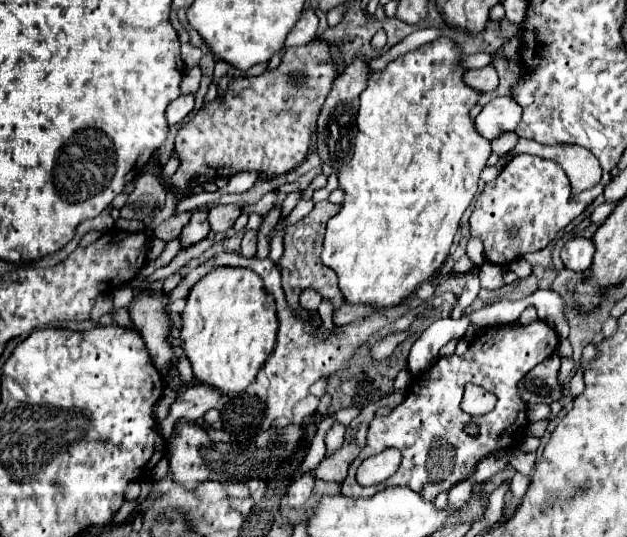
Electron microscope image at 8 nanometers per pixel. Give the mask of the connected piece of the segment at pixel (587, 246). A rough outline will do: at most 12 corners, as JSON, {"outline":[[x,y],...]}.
{"outline":[[573,237],[561,249],[561,261],[571,271],[585,273],[595,245]]}

